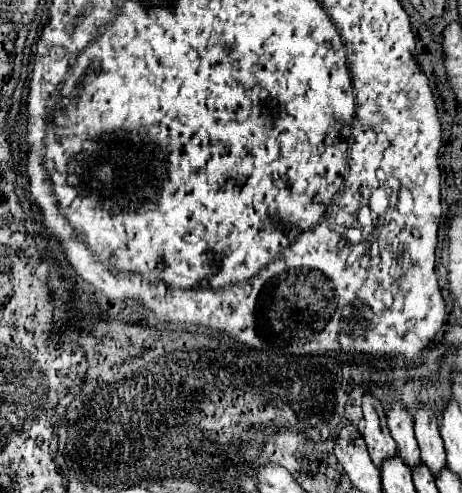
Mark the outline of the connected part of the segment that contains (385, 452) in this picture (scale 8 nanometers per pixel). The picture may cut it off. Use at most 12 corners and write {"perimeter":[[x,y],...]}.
{"perimeter":[[364,395],[360,435],[372,463],[398,455],[386,425],[386,411]]}

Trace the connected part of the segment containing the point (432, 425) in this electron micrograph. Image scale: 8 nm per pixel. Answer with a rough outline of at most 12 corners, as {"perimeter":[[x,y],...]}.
{"perimeter":[[430,409],[414,415],[422,463],[438,475],[446,467],[438,419]]}

